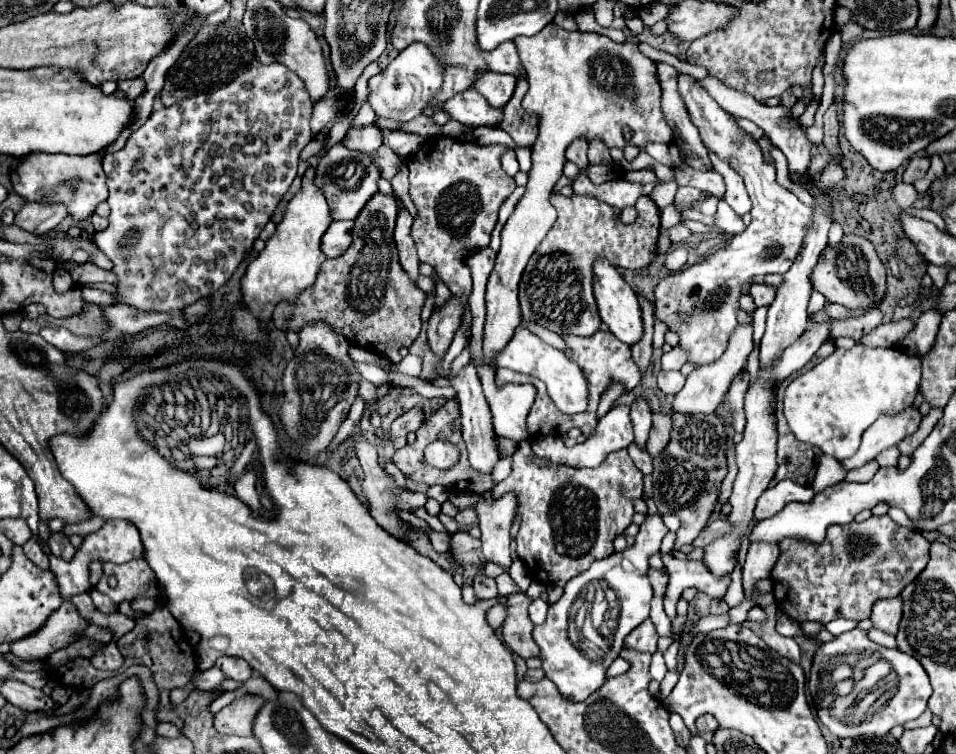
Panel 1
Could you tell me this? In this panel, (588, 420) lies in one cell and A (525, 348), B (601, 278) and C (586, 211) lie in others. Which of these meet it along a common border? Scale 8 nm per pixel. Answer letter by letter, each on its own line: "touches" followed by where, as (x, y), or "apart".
A: touches (584, 378)
B: touches (618, 338)
C: touches (580, 334)

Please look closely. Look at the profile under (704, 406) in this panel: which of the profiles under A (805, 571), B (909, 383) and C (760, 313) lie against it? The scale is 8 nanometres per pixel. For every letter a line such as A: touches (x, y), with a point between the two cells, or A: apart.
A: apart
B: apart
C: touches (753, 333)

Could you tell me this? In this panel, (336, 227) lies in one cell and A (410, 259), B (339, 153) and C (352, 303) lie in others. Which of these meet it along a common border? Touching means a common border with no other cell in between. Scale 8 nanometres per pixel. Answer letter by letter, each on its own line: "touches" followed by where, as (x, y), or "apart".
A: apart
B: touches (343, 219)
C: touches (349, 246)

